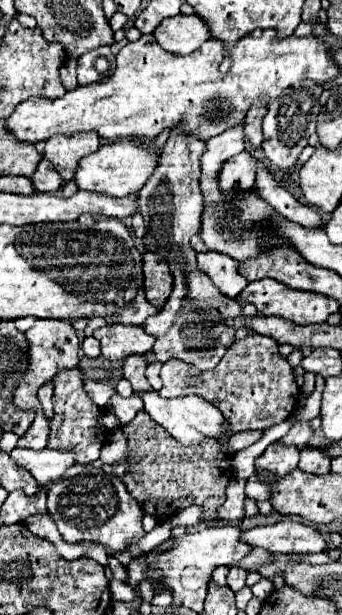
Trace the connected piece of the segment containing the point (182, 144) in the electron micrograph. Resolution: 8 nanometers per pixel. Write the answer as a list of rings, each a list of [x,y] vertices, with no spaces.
[[[177,123],[171,131],[167,145],[163,147],[159,167],[139,191],[139,207],[145,219],[143,245],[147,251],[161,253],[173,275],[173,293],[163,309],[147,317],[145,331],[155,335],[153,355],[157,361],[169,361],[173,357],[195,365],[199,371],[213,369],[225,351],[235,341],[235,329],[225,325],[227,317],[239,317],[245,303],[225,297],[195,265],[195,251],[189,247],[189,239],[201,227],[203,197],[199,189],[201,177],[201,153],[205,141],[185,133],[183,123]]]

